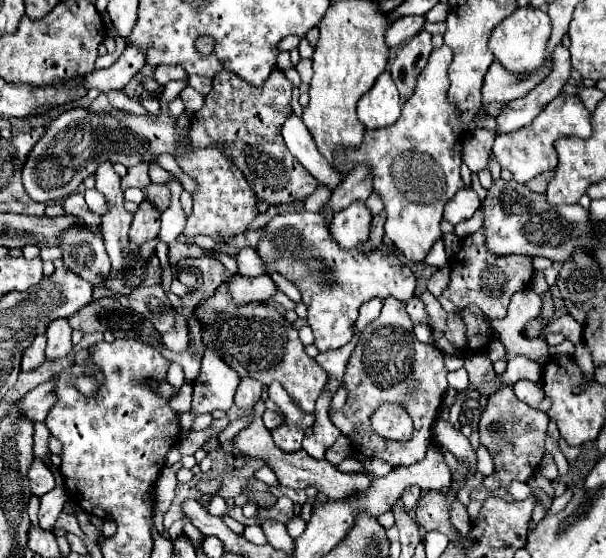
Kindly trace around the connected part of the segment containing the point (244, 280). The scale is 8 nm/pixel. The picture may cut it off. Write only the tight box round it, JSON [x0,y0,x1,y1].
[227,274,277,306]

